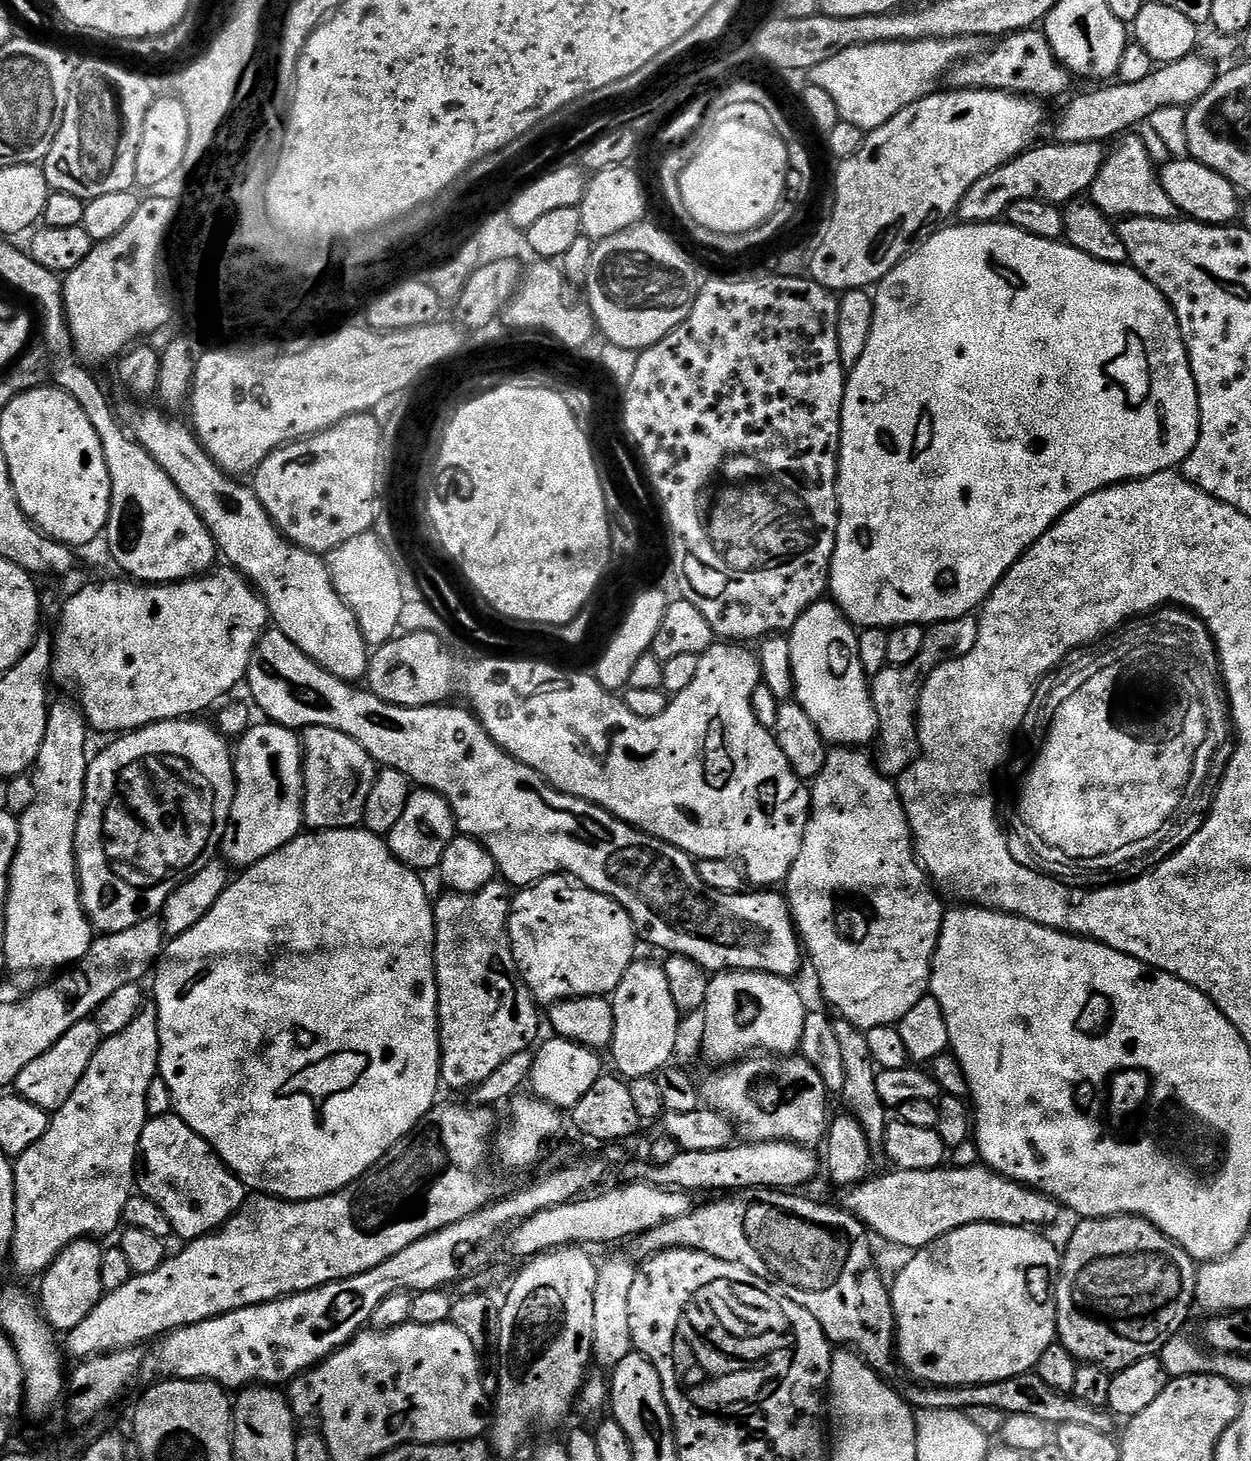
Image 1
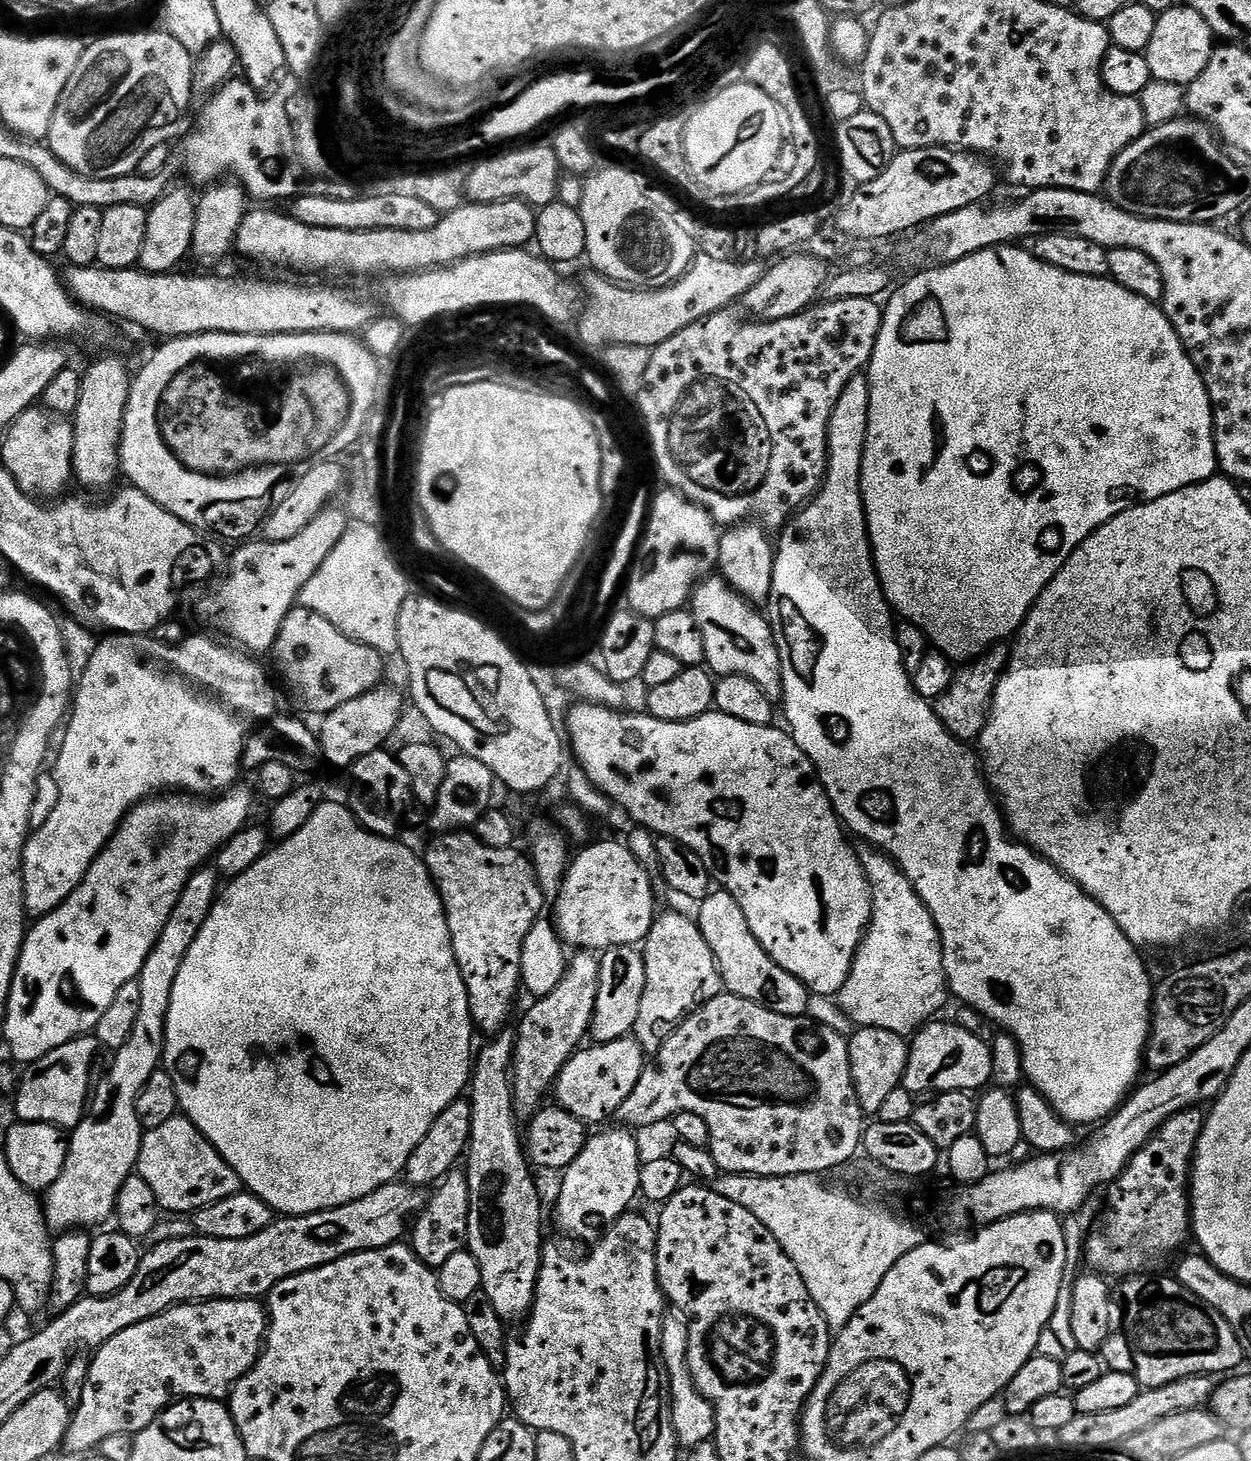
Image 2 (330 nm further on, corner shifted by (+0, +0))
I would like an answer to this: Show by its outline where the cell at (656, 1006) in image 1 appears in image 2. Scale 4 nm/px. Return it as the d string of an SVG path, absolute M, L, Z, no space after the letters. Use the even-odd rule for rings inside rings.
M631 1035L605 1044L593 1043L592 1048L581 1047L566 1062L554 1085L555 1103L589 1126L612 1120L616 1112L630 1098L638 1078L644 1073L646 1055L643 1046Z

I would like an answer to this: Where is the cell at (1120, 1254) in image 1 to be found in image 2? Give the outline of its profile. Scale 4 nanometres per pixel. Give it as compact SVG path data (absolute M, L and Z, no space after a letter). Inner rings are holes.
M1187 1108L1171 1116L1156 1135L1136 1151L1115 1185L1107 1189L1108 1209L1100 1220L1100 1228L1094 1229L1084 1244L1084 1256L1093 1273L1103 1274L1108 1278L1131 1278L1141 1274L1159 1273L1160 1264L1166 1263L1172 1255L1175 1257L1181 1251L1179 1248L1190 1240L1190 1169L1200 1131L1204 1129L1204 1118L1205 1113L1200 1108Z

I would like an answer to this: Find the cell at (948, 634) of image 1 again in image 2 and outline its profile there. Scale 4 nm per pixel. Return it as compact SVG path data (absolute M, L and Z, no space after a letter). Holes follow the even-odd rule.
M993 646L983 656L965 663L964 668L955 673L946 690L936 701L934 707L942 726L951 736L956 736L965 742L979 741L982 730L988 725L988 714L992 707L992 696L996 693L996 687L1005 668L1008 667L1010 652L1007 647Z

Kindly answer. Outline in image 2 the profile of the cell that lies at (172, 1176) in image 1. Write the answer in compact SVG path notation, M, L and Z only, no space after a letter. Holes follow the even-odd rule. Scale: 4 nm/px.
M183 1114L143 1133L136 1167L138 1175L154 1190L154 1198L158 1198L161 1209L168 1214L191 1214L202 1206L210 1206L210 1202L230 1198L242 1188L239 1174Z

